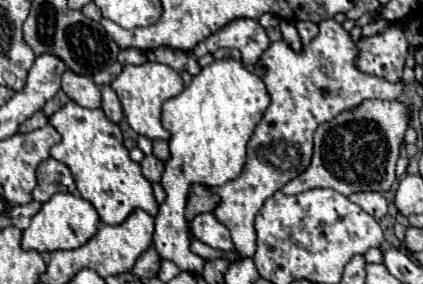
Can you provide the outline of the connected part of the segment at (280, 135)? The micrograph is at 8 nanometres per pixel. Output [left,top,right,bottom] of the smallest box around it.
[210,18,404,258]

